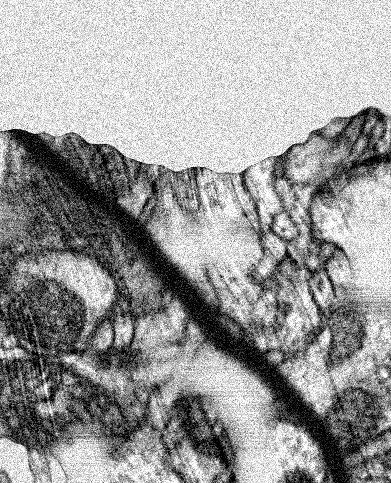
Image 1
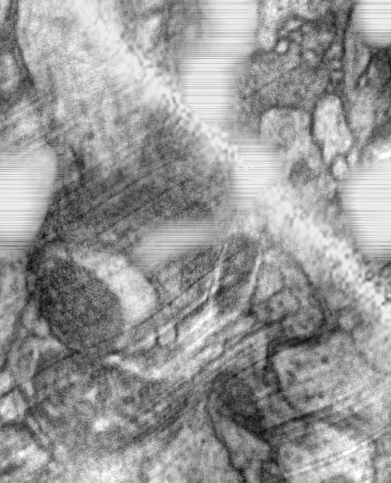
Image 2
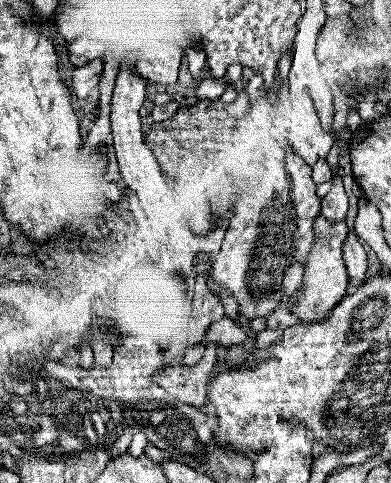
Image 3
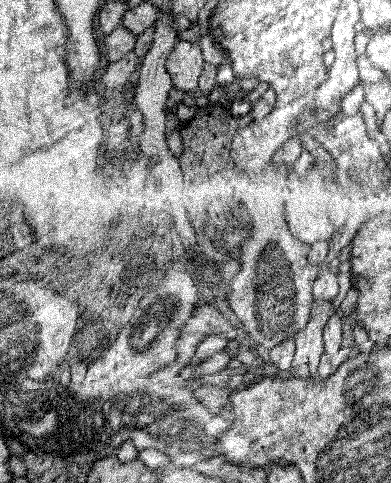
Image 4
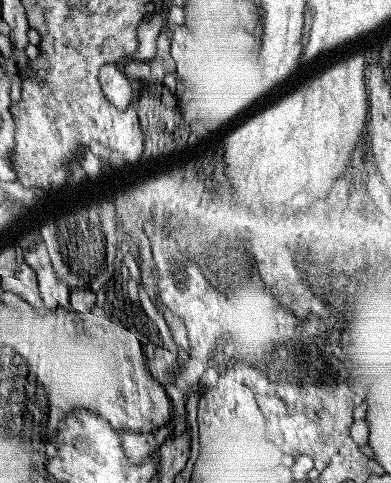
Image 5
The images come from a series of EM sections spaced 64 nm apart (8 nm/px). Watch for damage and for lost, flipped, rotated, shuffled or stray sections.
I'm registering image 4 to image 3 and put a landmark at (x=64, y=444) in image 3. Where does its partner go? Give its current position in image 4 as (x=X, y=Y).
(x=60, y=448)

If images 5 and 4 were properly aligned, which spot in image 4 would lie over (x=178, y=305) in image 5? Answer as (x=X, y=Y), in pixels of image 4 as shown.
(x=150, y=364)

